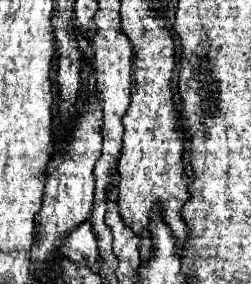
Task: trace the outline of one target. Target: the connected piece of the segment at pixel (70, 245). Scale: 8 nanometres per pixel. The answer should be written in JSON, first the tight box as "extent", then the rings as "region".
{"extent":[64,221,96,267],"region":[[[88,221],[78,227],[72,237],[68,237],[66,247],[64,247],[64,257],[70,257],[82,267],[92,267],[96,263],[96,245],[94,245],[94,235],[92,227]]]}

